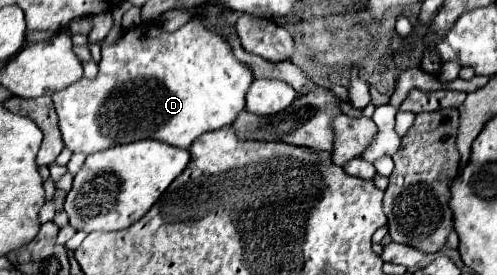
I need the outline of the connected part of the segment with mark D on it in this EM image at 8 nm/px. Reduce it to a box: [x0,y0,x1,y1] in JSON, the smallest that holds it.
[52,21,252,155]

